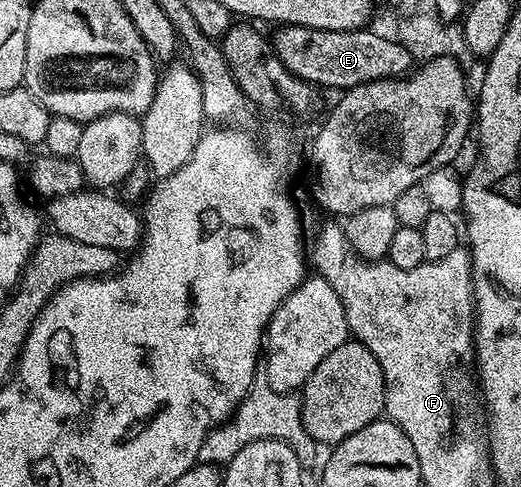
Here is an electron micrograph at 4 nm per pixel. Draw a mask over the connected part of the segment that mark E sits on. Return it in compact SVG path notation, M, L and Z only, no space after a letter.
M282 25L277 35L271 38L274 52L283 60L283 64L297 78L309 83L314 88L326 86L329 90L344 92L355 88L359 84L367 84L384 78L400 78L412 71L415 61L407 52L407 48L401 45L396 37L384 38L376 34L373 28L362 28L359 30L312 30L306 26Z

